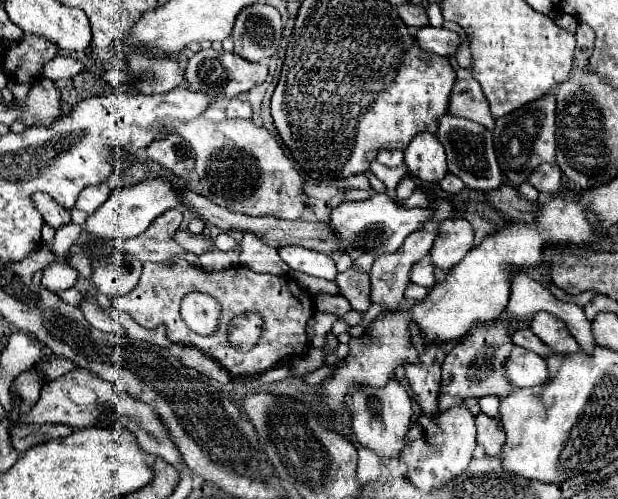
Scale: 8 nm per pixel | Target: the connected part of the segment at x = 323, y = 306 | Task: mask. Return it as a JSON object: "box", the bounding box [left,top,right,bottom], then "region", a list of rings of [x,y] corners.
{"box":[315,293,351,315],"region":[[[319,293],[315,295],[315,307],[321,313],[333,313],[333,315],[345,315],[351,305],[343,295],[329,295],[329,293]]]}

